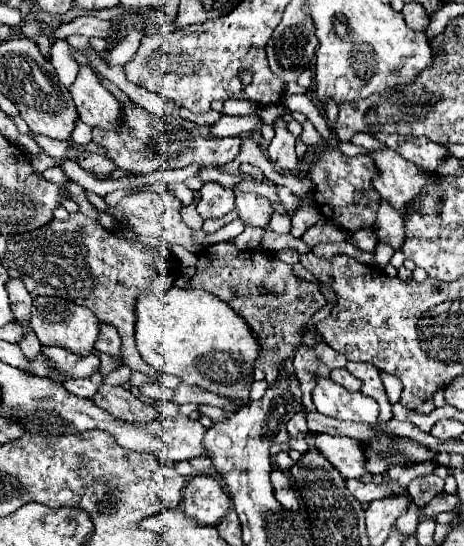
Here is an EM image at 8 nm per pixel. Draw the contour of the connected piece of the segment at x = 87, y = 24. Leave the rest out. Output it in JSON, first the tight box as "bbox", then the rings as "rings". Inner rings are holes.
{"bbox":[54,16,110,40],"rings":[[[84,16],[84,18],[76,18],[76,20],[54,30],[54,36],[60,38],[60,40],[66,40],[72,34],[80,34],[80,36],[86,36],[86,38],[108,38],[110,22],[96,20],[92,16]]]}

